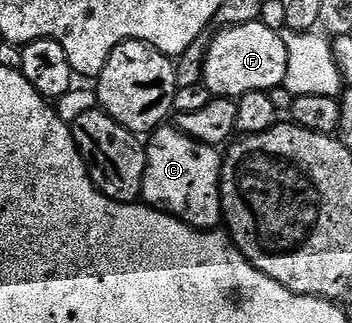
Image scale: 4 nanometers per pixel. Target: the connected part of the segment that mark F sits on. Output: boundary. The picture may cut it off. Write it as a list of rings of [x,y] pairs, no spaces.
[[[263,21],[239,26],[228,26],[220,30],[220,35],[211,43],[207,51],[207,60],[201,63],[201,83],[215,97],[226,97],[238,100],[239,96],[254,91],[270,93],[275,87],[284,86],[286,77],[287,51],[284,36],[271,27],[266,27]]]

